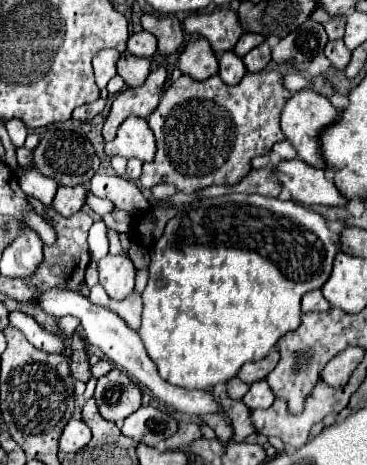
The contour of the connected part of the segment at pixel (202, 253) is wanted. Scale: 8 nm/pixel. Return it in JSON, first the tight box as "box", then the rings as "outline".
{"box":[138,193,340,389],"outline":[[[230,193],[230,195],[220,195],[220,197],[204,197],[200,201],[194,201],[186,207],[182,207],[178,211],[178,215],[166,223],[164,235],[152,247],[150,267],[148,267],[150,279],[148,279],[146,289],[142,291],[144,309],[142,309],[142,327],[138,333],[140,333],[140,339],[144,341],[144,347],[150,355],[150,359],[156,363],[162,379],[166,379],[178,387],[186,387],[186,389],[208,389],[216,383],[226,383],[232,377],[236,377],[236,373],[240,371],[240,367],[244,363],[264,359],[284,333],[298,327],[302,295],[306,291],[320,289],[326,283],[326,279],[330,277],[334,257],[340,251],[338,243],[340,243],[338,235],[326,227],[326,221],[318,213],[314,213],[294,201],[280,201],[280,199],[276,201],[272,197],[262,197],[262,195]]]}

